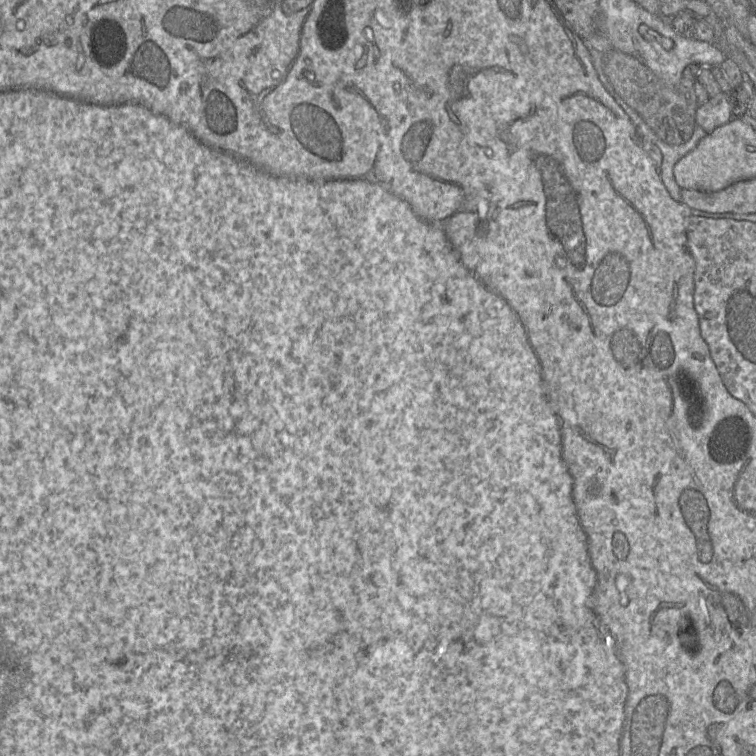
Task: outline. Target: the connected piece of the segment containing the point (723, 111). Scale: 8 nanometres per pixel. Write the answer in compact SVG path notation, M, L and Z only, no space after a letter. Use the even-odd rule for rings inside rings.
M721 92L710 97L706 103L696 109L695 119L696 124L707 134L728 123L733 119L728 96Z

